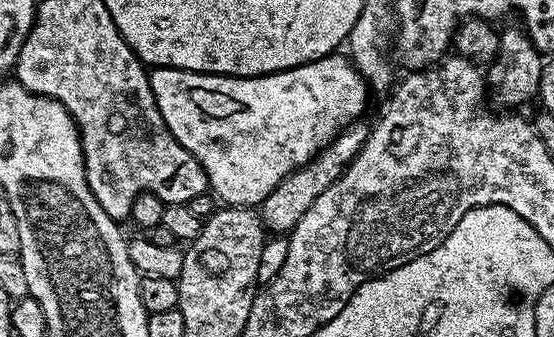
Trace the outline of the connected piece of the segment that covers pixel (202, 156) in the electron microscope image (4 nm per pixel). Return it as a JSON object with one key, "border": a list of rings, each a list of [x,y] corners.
{"border":[[[330,54],[318,60],[312,60],[309,64],[300,64],[297,68],[272,72],[266,76],[211,76],[207,72],[188,72],[178,68],[154,67],[149,72],[149,85],[151,94],[159,106],[159,114],[163,114],[163,122],[167,122],[167,130],[171,130],[174,138],[203,166],[209,179],[212,195],[222,205],[235,208],[253,208],[261,205],[279,186],[279,182],[283,182],[283,178],[288,176],[294,168],[301,168],[308,160],[312,160],[322,148],[326,148],[330,140],[344,132],[349,125],[358,123],[362,119],[361,115],[364,114],[365,107],[369,104],[369,96],[371,97],[371,89],[365,77],[358,72],[352,59],[345,54]]]}

